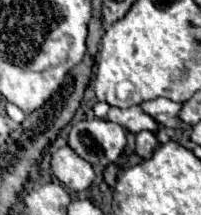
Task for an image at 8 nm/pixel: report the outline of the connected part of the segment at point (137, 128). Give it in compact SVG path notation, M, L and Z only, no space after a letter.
M140 105L138 107L128 107L128 109L112 107L108 111L108 121L122 125L128 133L134 133L134 135L138 135L140 131L150 131L150 133L158 131L158 123L150 115L146 115L140 109Z

